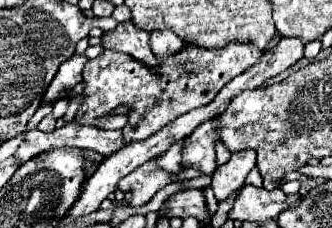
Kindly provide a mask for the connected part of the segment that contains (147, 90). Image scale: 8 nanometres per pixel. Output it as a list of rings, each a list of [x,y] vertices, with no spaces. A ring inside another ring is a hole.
[[[185,44],[183,52],[159,58],[157,68],[145,68],[133,56],[125,56],[113,50],[103,50],[97,58],[91,58],[83,68],[83,92],[81,106],[75,116],[77,124],[95,126],[105,114],[111,114],[119,106],[127,104],[127,126],[121,130],[125,144],[145,140],[177,116],[201,108],[217,96],[217,92],[233,80],[237,74],[253,66],[261,58],[261,50],[253,44],[227,44],[225,48],[195,48]]]

